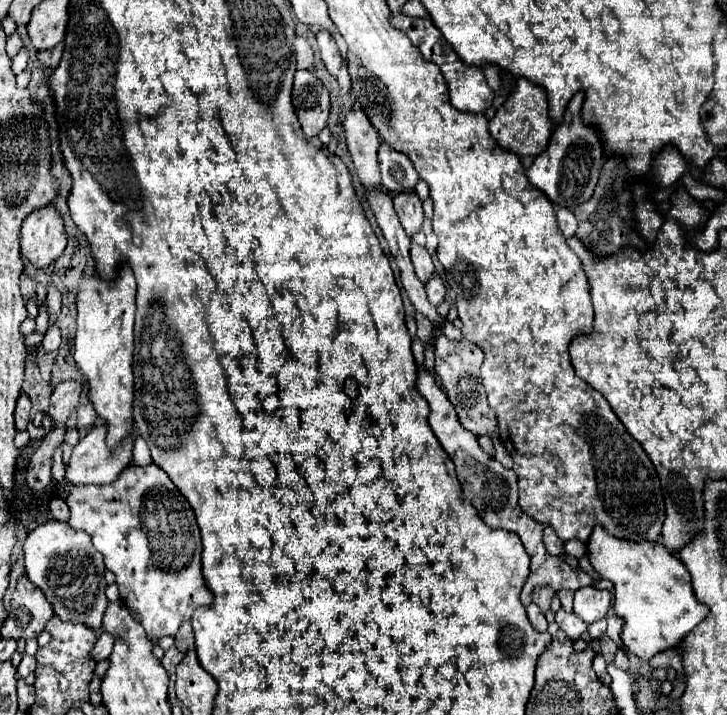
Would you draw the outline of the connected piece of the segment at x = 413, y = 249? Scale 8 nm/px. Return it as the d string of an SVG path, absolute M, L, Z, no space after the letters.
M412 244L410 246L410 256L412 256L412 264L416 268L416 276L426 282L426 278L430 278L430 274L434 272L434 264L432 264L432 256L424 246Z

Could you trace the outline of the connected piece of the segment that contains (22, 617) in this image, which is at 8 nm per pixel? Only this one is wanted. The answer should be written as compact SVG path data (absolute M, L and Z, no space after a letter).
M24 574L20 576L12 594L8 622L4 622L2 626L2 636L14 640L36 638L52 616L54 612L50 602L42 594L42 590L38 590L38 586L34 586Z

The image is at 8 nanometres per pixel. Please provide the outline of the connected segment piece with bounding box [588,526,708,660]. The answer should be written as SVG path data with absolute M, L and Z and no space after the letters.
M594 528L588 542L594 570L614 584L614 614L624 620L622 642L640 660L676 648L706 616L708 608L696 600L686 566L660 542L622 542L602 528Z

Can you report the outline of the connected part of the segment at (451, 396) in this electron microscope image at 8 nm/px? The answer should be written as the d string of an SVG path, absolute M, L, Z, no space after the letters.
M442 334L438 336L434 370L440 376L442 390L446 392L448 400L456 406L458 420L468 432L472 432L474 436L490 436L492 438L496 434L498 420L496 420L494 410L490 410L490 406L486 402L486 392L484 392L482 378L480 378L480 366L482 366L482 350L478 346L474 346L474 342L448 340Z

